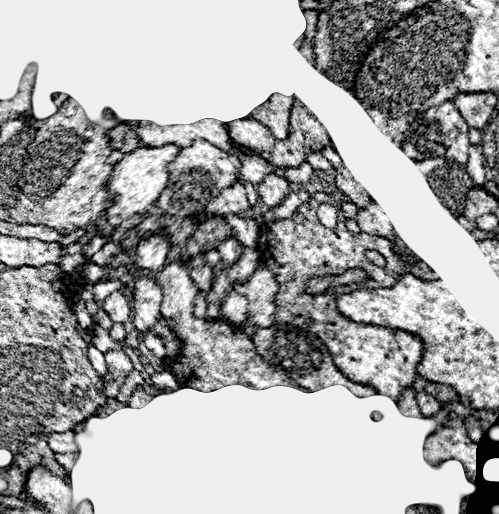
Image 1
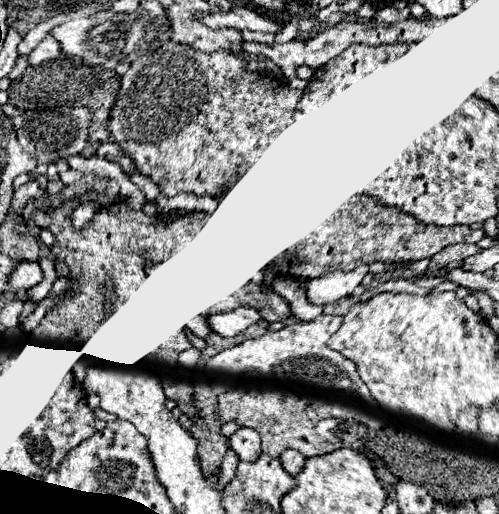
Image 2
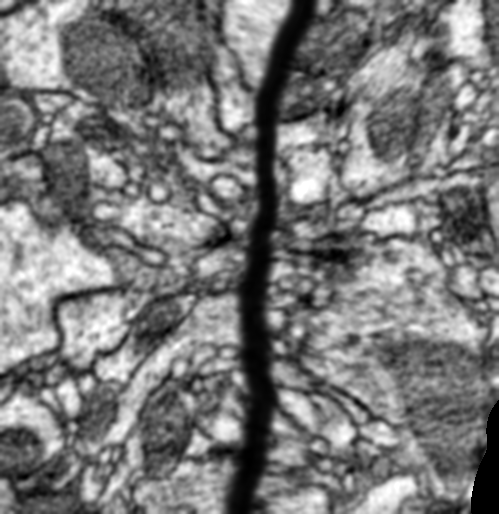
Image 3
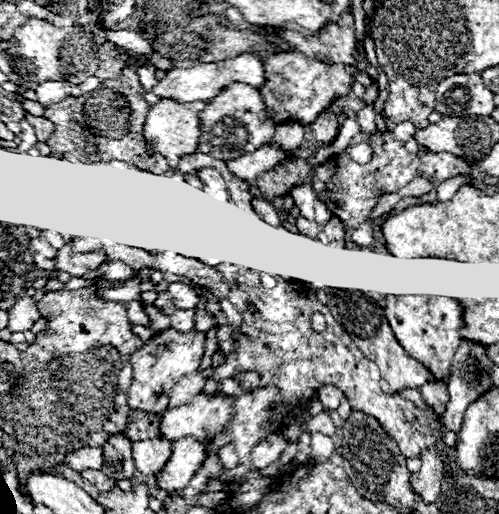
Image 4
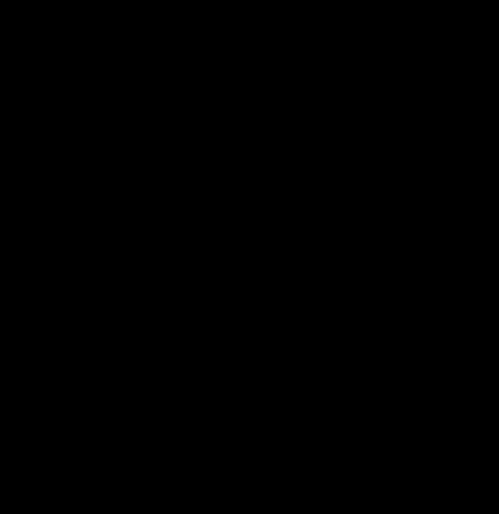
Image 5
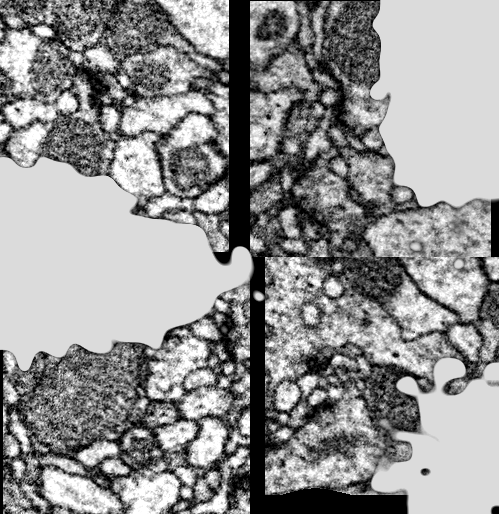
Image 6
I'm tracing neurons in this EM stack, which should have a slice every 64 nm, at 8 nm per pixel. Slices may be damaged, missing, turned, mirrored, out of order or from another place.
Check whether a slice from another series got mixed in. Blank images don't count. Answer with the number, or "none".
2

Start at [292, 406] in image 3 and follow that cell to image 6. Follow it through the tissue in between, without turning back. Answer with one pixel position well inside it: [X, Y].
[175, 438]

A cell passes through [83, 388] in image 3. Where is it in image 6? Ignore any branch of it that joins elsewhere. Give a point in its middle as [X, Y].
[466, 338]

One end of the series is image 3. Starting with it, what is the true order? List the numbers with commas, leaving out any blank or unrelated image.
3, 1, 4, 6

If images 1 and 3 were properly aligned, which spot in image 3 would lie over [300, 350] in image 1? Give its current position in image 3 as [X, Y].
[156, 315]

